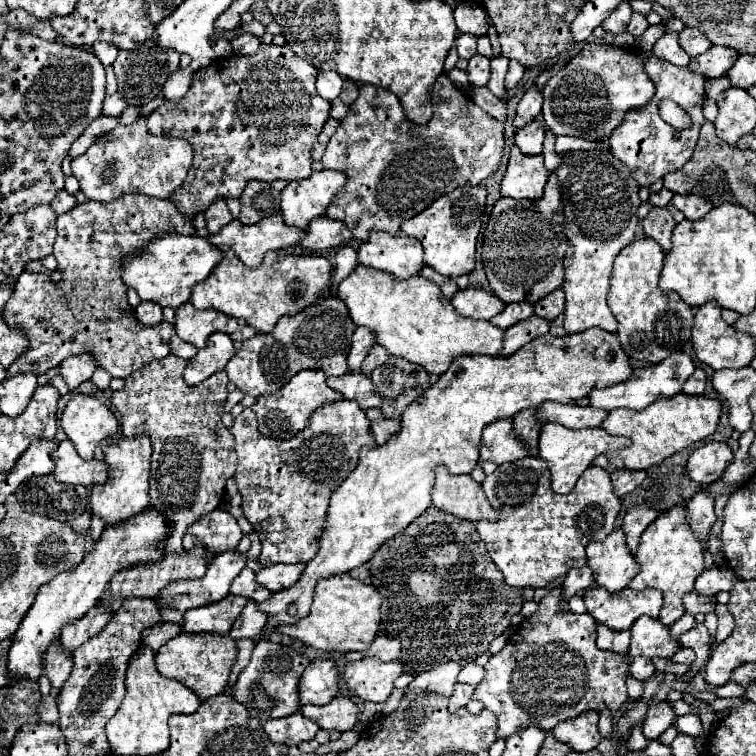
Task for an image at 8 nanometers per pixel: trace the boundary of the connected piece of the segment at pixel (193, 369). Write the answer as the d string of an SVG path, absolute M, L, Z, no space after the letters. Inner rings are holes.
M213 332L213 336L209 336L207 340L207 346L201 348L189 360L189 366L185 370L185 382L189 386L203 382L207 376L223 370L233 356L235 356L233 340L223 332Z

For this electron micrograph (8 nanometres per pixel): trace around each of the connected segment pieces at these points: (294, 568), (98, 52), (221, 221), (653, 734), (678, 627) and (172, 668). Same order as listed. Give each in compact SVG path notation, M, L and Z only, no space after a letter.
M273 564L257 572L257 582L269 588L271 592L281 592L285 586L293 586L299 574L305 570L305 564Z
M97 42L97 44L93 44L93 54L99 58L99 62L103 66L113 64L115 58L117 58L117 52L119 50L113 44L109 44L109 42Z
M223 198L215 200L207 210L205 210L205 218L207 218L207 230L211 234L217 234L225 224L231 222L231 212L227 208L227 202Z
M669 700L651 704L647 718L643 722L643 734L647 738L659 738L673 724L675 718L677 718L677 714L675 714L673 704Z
M687 612L669 628L669 634L671 634L671 638L675 638L675 640L679 640L679 636L683 634L683 632L687 632L691 626L695 626L695 618L693 616L689 616Z
M179 634L169 640L157 652L157 670L171 680L185 684L201 700L225 692L231 668L237 662L237 646L231 636L213 636L213 634Z

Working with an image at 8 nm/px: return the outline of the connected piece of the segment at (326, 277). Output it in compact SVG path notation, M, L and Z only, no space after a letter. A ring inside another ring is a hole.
M225 250L221 264L201 284L193 286L191 304L197 310L217 310L233 318L243 318L247 326L261 334L273 332L273 326L281 316L295 316L309 304L315 304L329 296L333 266L323 256L293 256L283 250L269 252L257 268L249 268L237 260L237 256Z

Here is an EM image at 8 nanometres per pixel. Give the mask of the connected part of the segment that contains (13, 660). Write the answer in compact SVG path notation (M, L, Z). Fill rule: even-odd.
M145 508L141 516L105 528L99 542L89 550L89 554L83 558L83 562L77 568L63 572L55 576L49 584L41 586L33 606L29 608L29 612L25 614L23 622L19 624L13 636L13 644L9 648L9 660L7 660L9 676L11 678L27 676L29 680L37 680L43 670L43 656L47 648L59 640L61 628L65 624L73 624L81 620L81 616L85 616L87 610L99 602L107 584L117 572L123 572L137 564L157 562L161 558L157 544L165 540L165 530L167 530L165 518L157 510Z

